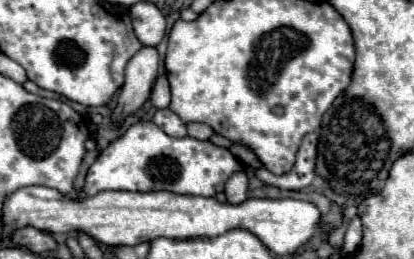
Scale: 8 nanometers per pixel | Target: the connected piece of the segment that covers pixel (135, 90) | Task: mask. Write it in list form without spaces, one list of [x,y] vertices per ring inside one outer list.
[[[143,46],[125,66],[125,84],[119,94],[119,104],[113,120],[119,124],[127,114],[139,110],[149,98],[151,86],[159,72],[159,54],[153,46]]]

